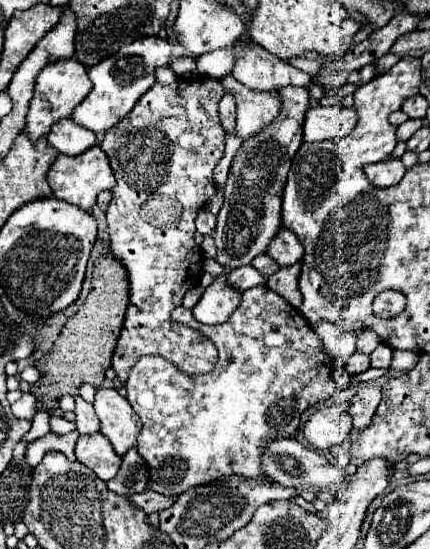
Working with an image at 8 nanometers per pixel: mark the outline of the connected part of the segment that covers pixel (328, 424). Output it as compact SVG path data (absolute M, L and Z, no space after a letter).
M332 405L318 409L306 421L302 433L304 439L314 449L332 449L334 445L342 443L352 429L352 417L346 405Z

